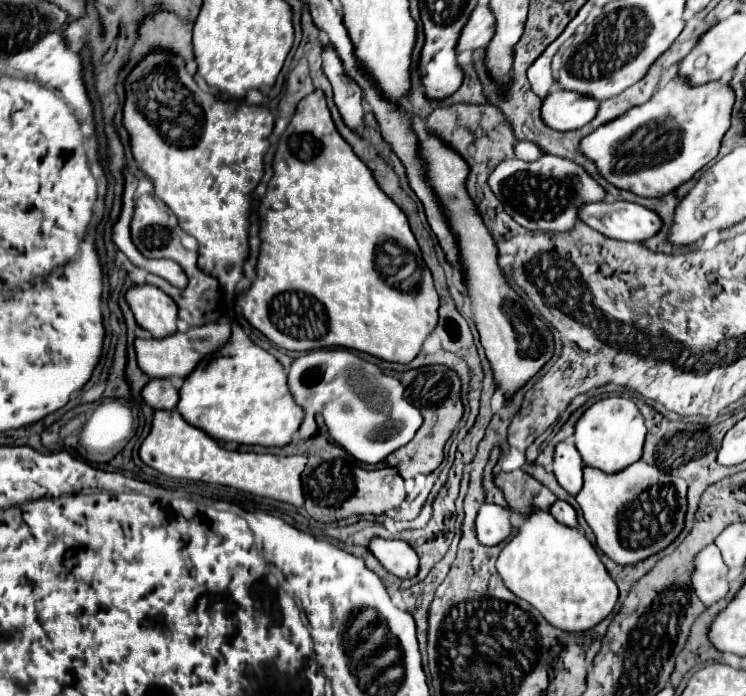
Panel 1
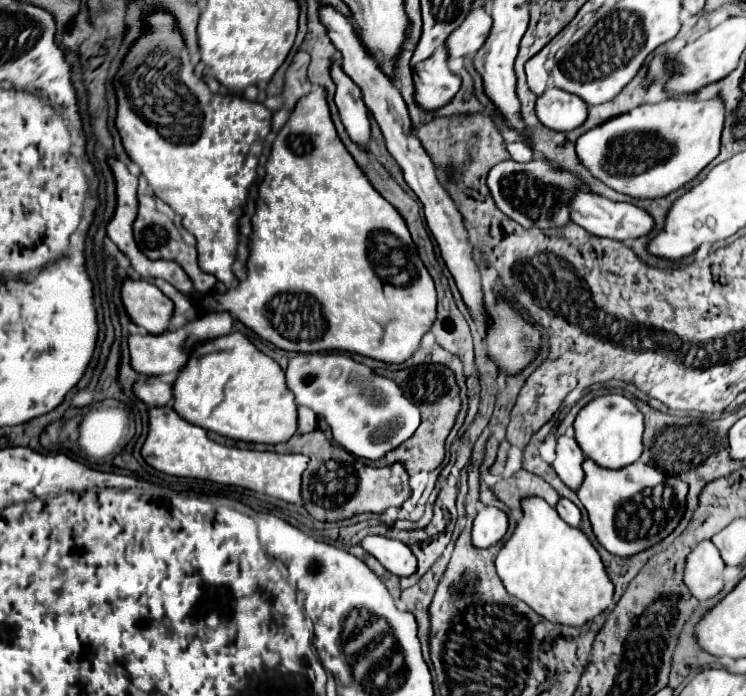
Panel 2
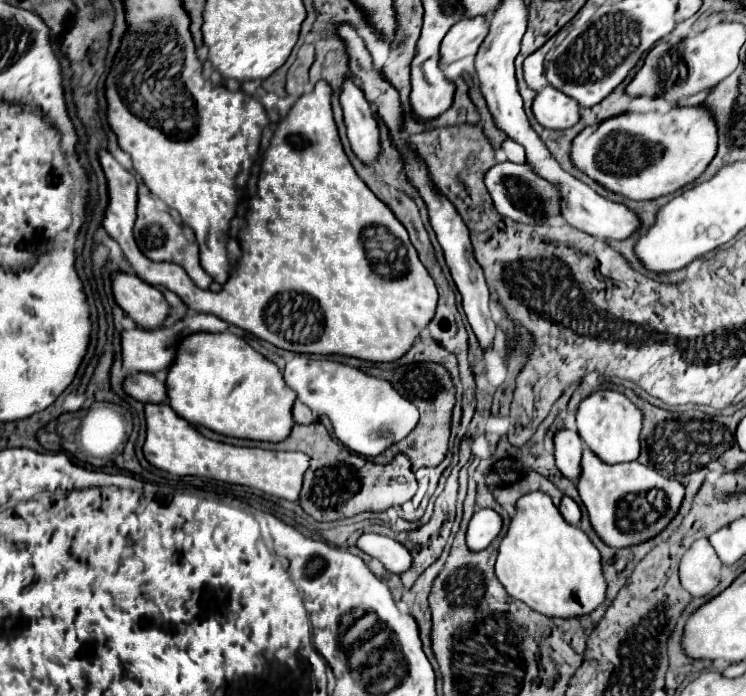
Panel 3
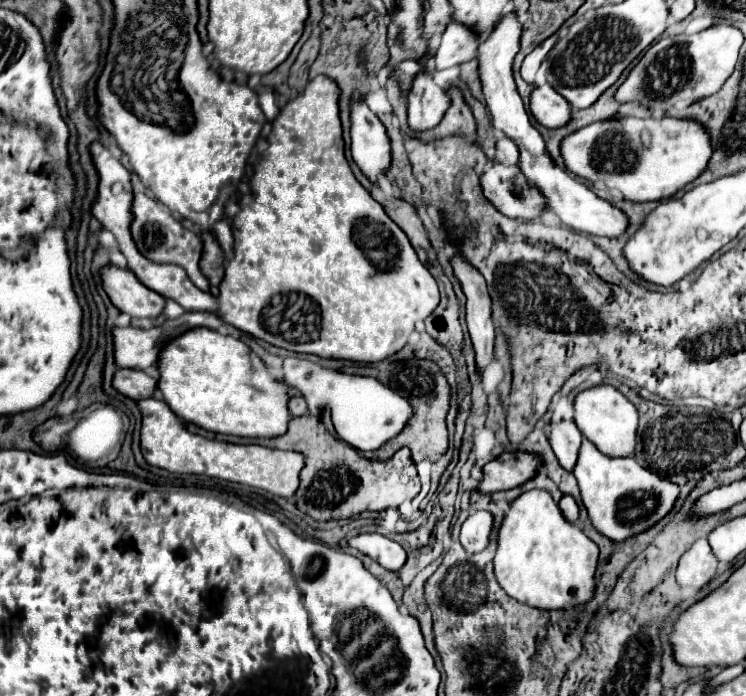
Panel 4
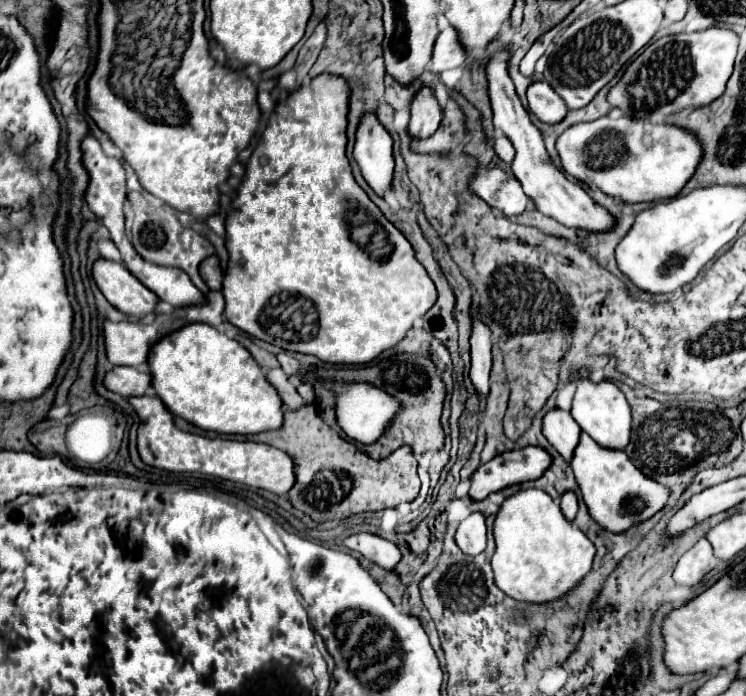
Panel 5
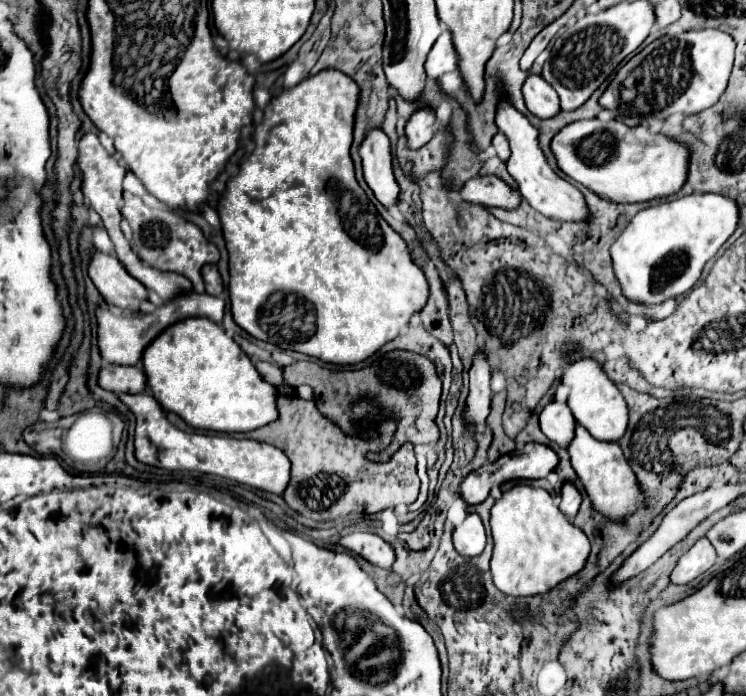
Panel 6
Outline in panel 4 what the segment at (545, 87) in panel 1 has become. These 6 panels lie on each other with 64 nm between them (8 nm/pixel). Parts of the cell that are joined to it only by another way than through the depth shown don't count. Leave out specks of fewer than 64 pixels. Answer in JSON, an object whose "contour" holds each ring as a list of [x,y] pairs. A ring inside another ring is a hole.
{"contour":[[[554,34],[552,38],[548,38],[546,42],[542,42],[540,46],[536,46],[536,48],[524,58],[524,62],[522,62],[522,78],[524,78],[528,84],[534,84],[536,72],[538,72],[542,60],[544,60],[544,56],[546,56],[546,54],[550,52],[550,48],[554,46],[554,42],[556,42],[556,34]]]}

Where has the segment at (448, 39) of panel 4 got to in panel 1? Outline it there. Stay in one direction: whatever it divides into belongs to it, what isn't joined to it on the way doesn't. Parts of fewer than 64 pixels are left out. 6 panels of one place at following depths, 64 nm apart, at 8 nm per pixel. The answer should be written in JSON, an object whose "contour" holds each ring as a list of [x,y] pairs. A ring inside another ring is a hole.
{"contour":[[[478,6],[472,12],[468,24],[464,26],[456,48],[458,48],[458,52],[462,52],[466,48],[472,48],[472,50],[482,48],[492,40],[494,32],[496,32],[496,18],[492,16],[490,6]]]}

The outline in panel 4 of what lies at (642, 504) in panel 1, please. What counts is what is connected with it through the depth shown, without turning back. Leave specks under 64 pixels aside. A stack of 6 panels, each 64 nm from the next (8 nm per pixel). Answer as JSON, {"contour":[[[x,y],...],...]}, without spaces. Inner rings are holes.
{"contour":[[[588,440],[582,442],[574,476],[594,528],[610,540],[628,540],[628,536],[636,536],[656,526],[672,512],[680,494],[680,488],[674,482],[642,468],[634,458],[608,458]]]}

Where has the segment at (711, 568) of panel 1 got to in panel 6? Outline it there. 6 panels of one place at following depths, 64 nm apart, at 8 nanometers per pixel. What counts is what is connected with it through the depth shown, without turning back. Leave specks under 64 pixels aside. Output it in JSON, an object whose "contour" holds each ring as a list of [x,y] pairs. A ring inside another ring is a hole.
{"contour":[[[700,538],[676,564],[672,572],[674,584],[690,584],[698,576],[702,576],[706,570],[710,570],[716,562],[716,552],[712,544],[706,538]]]}

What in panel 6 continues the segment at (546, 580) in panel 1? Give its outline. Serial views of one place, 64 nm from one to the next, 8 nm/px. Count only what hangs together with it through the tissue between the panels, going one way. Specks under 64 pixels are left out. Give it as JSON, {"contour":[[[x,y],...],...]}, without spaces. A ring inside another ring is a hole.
{"contour":[[[518,484],[512,490],[504,492],[502,498],[494,504],[492,516],[492,538],[494,538],[494,554],[490,560],[494,584],[498,590],[502,590],[508,596],[536,596],[536,594],[548,594],[550,588],[556,588],[560,582],[576,576],[588,556],[590,556],[590,542],[586,534],[576,528],[556,506],[552,496],[542,488],[532,488],[526,484]]]}

